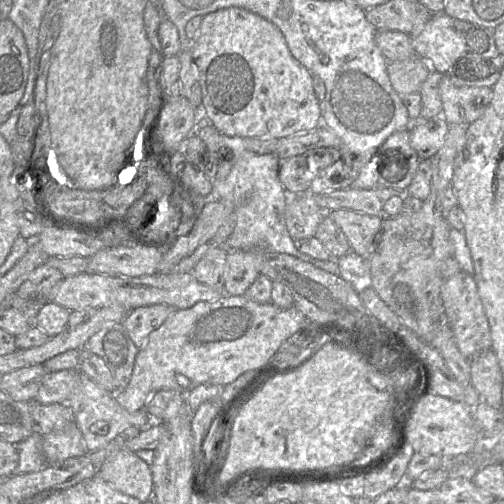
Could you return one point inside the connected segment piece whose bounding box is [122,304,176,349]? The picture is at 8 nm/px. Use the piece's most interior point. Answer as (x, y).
(140, 322)

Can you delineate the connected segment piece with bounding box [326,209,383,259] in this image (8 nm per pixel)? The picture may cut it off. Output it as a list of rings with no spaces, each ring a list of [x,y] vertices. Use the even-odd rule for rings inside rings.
[[[348,209],[326,212],[347,237],[351,251],[370,259],[376,250],[376,240],[378,240],[383,220],[374,215]]]

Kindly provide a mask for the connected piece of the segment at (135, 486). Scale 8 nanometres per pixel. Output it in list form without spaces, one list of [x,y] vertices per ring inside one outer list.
[[[125,449],[112,454],[96,477],[141,503],[150,498],[153,489],[151,467],[135,452]]]

